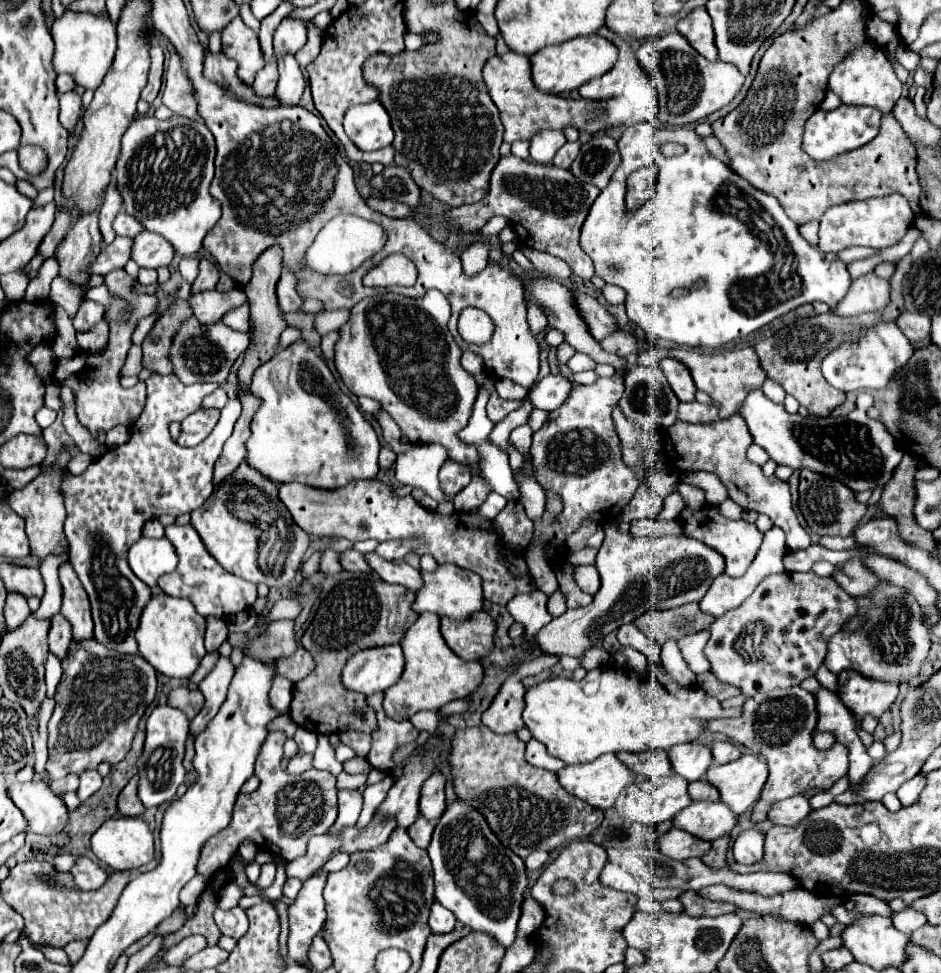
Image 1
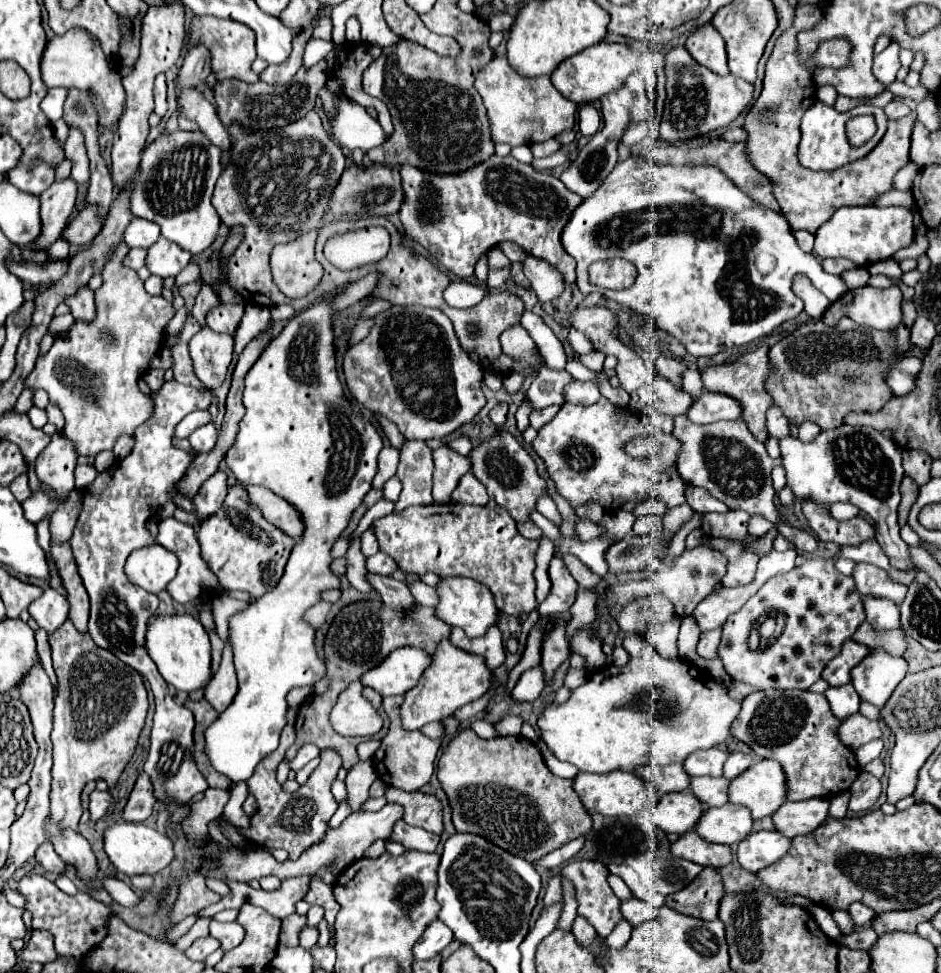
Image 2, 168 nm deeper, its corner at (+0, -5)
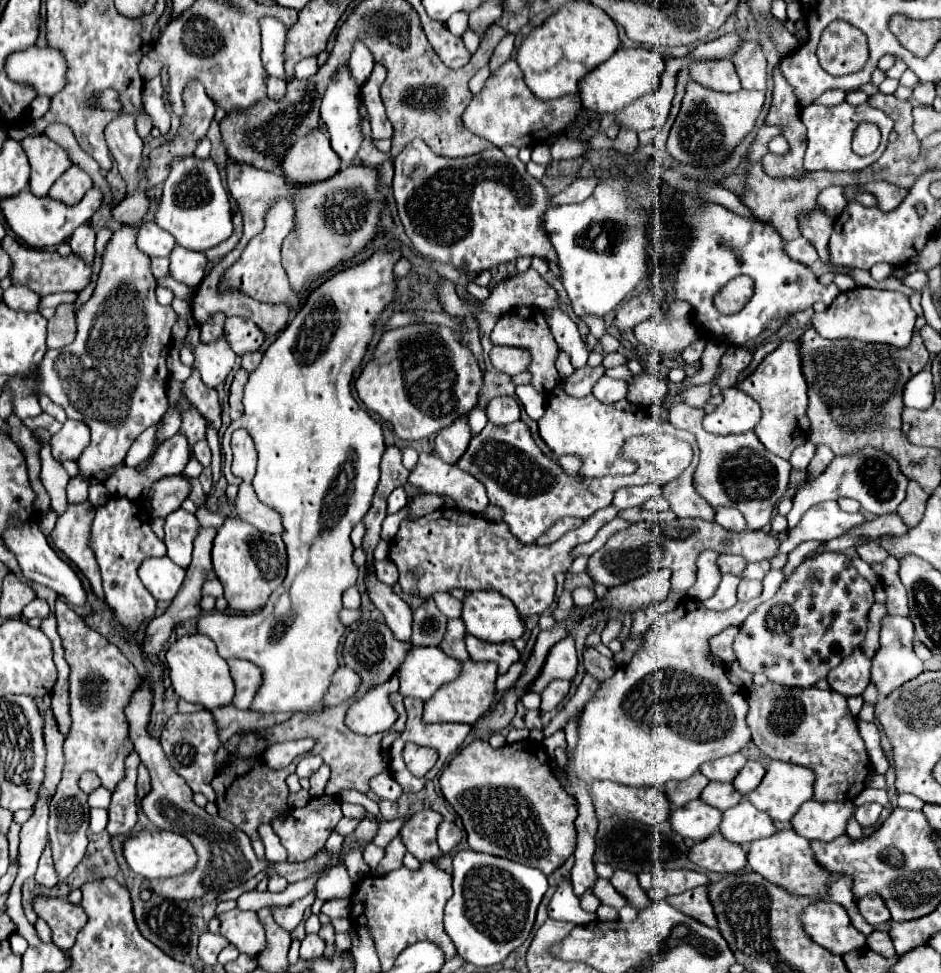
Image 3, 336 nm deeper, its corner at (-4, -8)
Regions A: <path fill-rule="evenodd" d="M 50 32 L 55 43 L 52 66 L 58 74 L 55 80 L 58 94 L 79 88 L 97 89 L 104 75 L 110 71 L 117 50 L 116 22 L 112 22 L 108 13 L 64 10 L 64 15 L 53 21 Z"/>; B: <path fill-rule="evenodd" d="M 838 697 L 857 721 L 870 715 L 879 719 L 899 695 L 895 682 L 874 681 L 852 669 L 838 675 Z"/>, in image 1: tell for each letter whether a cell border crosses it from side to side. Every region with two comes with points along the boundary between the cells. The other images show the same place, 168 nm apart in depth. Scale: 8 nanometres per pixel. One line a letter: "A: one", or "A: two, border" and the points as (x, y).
A: two, border (58, 74), (68, 73), (79, 87)
B: one

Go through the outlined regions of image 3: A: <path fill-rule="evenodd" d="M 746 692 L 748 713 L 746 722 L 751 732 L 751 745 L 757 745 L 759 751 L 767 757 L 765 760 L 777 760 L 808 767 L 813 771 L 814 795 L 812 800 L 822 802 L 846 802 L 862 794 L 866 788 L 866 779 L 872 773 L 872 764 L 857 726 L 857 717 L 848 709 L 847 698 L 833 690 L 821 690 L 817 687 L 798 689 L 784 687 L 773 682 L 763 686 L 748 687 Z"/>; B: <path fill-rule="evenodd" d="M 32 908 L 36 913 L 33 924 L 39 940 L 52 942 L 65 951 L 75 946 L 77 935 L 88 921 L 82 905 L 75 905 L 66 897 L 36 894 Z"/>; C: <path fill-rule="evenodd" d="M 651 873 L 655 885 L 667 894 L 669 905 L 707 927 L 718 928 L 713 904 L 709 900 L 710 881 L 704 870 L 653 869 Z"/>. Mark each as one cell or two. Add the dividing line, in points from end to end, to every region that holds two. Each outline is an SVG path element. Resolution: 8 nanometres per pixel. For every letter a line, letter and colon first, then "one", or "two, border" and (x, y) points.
A: one
B: two, border (36, 918), (42, 918), (48, 925), (52, 941)
C: two, border (707, 885), (700, 884), (683, 892), (667, 896)

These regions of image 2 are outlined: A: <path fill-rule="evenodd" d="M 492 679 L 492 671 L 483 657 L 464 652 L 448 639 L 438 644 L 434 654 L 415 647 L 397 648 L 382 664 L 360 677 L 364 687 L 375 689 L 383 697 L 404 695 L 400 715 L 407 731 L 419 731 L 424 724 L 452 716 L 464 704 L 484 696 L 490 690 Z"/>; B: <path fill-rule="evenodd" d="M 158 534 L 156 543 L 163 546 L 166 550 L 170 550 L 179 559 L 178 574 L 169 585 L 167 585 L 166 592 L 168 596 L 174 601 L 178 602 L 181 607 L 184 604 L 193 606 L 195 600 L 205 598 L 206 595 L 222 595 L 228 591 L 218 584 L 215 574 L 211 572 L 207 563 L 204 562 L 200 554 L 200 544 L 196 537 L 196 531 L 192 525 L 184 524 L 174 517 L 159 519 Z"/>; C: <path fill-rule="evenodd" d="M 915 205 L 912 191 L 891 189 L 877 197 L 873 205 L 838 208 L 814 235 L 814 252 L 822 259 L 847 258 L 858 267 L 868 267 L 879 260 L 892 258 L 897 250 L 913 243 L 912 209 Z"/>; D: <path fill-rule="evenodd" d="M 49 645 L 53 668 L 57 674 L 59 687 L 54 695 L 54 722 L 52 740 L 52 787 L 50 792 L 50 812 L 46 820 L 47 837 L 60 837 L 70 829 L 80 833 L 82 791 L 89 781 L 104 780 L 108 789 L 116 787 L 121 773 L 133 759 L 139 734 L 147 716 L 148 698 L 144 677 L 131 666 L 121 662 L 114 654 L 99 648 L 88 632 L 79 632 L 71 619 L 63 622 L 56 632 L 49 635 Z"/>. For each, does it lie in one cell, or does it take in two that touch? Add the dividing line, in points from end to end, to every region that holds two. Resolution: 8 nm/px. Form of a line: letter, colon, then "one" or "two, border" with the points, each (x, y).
A: two, border (432, 654), (429, 665), (419, 676), (418, 681), (403, 694)
B: one
C: two, border (873, 205), (900, 205), (911, 209)
D: one

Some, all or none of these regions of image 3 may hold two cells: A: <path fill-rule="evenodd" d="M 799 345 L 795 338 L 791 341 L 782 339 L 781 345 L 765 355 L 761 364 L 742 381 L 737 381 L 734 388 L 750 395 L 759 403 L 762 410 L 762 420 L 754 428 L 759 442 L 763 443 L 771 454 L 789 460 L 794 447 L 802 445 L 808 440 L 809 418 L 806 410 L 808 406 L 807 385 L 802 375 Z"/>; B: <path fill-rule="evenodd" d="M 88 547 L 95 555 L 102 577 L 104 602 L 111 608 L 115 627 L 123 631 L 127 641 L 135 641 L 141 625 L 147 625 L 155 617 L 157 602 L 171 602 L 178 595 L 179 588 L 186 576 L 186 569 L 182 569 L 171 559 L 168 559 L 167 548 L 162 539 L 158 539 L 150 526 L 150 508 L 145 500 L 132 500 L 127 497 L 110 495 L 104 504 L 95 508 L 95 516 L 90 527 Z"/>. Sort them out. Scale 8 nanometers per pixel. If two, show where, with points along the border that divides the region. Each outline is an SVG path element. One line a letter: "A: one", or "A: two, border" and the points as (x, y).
A: one
B: two, border (165, 556), (148, 556), (136, 570), (144, 588), (157, 601)

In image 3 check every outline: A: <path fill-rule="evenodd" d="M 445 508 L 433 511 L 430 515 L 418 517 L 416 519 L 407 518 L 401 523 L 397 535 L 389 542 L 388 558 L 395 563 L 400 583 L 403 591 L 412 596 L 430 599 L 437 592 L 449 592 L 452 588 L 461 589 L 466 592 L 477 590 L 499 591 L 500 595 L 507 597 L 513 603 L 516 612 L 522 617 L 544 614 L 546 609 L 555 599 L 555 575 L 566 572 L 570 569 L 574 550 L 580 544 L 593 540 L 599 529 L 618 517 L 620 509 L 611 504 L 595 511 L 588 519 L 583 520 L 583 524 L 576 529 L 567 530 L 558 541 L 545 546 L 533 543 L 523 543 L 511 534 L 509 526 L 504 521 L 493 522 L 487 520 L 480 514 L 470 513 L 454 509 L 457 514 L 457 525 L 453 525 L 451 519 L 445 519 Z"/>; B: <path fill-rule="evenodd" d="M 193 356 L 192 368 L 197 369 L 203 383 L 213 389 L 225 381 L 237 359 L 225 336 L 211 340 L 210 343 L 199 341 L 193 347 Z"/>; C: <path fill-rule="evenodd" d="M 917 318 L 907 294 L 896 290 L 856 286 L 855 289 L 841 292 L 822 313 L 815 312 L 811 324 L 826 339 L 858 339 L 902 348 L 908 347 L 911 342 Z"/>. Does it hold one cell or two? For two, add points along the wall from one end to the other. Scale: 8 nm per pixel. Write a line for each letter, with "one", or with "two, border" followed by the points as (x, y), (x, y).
A: one
B: one
C: one

